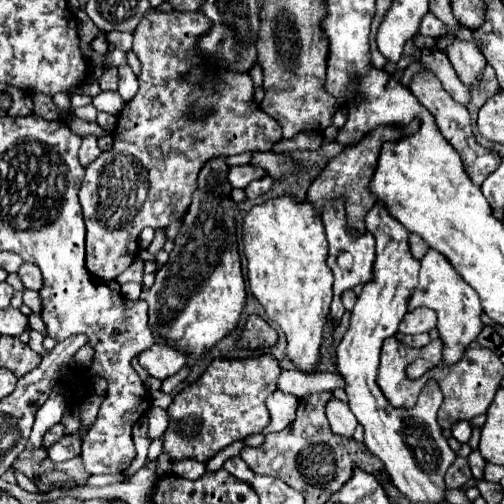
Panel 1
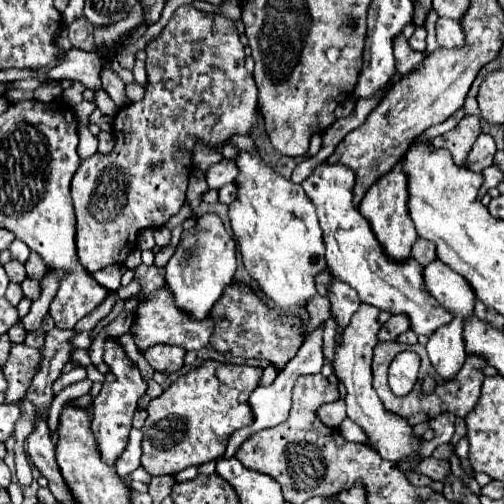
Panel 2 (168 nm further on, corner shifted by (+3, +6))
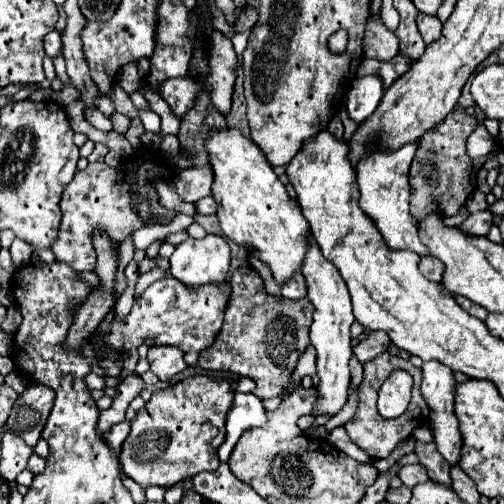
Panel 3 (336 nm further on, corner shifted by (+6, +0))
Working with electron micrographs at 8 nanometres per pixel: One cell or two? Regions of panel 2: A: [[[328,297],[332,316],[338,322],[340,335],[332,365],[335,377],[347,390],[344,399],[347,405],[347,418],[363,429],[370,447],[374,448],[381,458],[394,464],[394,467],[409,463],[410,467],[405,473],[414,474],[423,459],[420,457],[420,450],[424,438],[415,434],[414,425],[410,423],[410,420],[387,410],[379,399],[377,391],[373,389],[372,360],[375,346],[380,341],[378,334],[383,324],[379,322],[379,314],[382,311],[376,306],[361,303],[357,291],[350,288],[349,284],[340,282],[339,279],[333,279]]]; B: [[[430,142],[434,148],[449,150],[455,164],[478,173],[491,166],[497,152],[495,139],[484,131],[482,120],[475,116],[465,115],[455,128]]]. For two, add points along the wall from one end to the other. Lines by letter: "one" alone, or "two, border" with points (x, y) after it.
A: two, border (360, 302), (358, 308), (339, 334)
B: two, border (484, 131), (476, 138), (468, 151), (465, 159), (466, 165)

